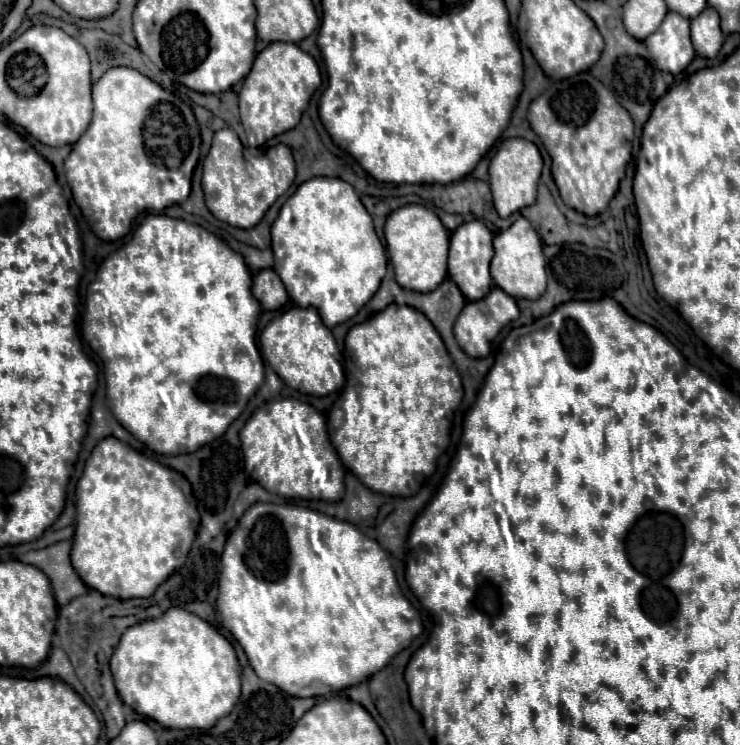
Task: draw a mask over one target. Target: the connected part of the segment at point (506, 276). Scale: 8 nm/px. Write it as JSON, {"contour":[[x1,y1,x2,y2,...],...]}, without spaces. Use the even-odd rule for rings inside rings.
{"contour":[[518,218,510,228,494,236,494,258,490,262,490,274,498,288,504,288,512,298,536,300,546,290,546,262,542,254,542,242,532,224,526,218]]}

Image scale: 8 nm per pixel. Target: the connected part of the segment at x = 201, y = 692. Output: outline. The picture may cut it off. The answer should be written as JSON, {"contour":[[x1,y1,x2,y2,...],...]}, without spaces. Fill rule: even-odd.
{"contour":[[170,608,160,618,128,628,110,658,110,670,124,704,166,728,212,728,220,716,232,712,240,698,240,664,234,646,206,620,182,608]]}

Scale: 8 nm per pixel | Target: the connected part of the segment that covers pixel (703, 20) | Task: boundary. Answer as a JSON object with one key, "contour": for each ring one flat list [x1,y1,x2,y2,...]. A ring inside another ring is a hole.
{"contour":[[714,8,702,10,696,18,690,20,692,30,692,44,698,56,714,58,724,42,724,36,720,32,720,18,716,16]]}

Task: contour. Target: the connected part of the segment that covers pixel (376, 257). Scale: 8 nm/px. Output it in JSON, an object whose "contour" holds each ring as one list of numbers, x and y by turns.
{"contour":[[310,178,284,202,272,224,274,270,280,274,290,300,300,308,316,308,328,328,352,318,378,290,388,258,382,242,374,232,374,224,362,206,354,188,340,178]]}

